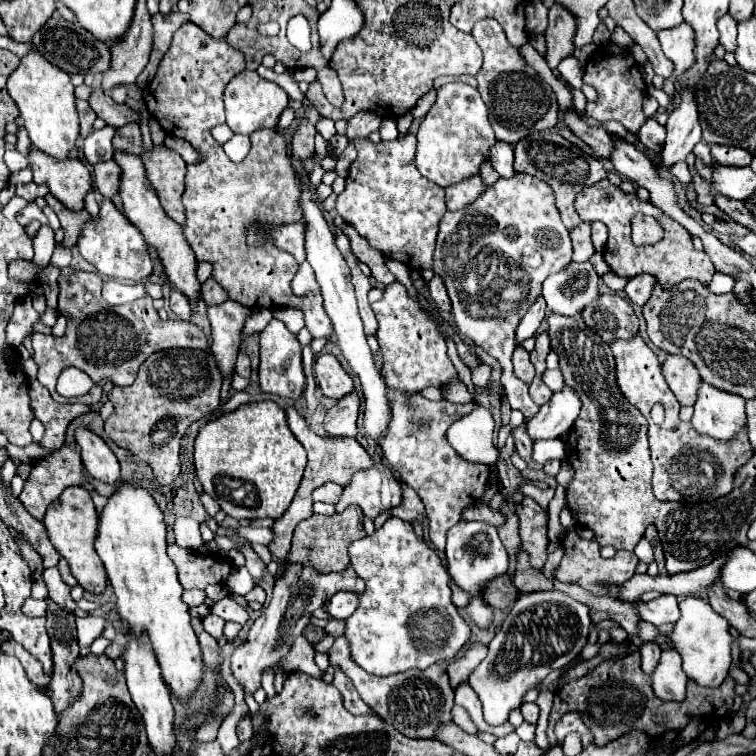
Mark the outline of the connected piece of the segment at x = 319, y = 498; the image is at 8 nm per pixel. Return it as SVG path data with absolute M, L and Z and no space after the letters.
M322 484L320 488L316 488L316 492L312 494L312 498L316 500L316 502L328 502L328 504L336 504L338 500L340 500L340 496L342 496L342 486L340 484Z

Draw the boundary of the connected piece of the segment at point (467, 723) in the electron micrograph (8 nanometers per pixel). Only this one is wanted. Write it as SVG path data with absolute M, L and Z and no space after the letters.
M454 705L452 709L453 722L468 734L476 734L478 729L468 712L461 706Z

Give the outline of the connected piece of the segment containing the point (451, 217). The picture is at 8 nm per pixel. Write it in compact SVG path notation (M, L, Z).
M516 172L512 178L498 178L496 184L486 186L486 192L482 192L472 204L464 206L462 210L456 210L456 212L446 212L446 216L440 220L438 244L436 244L436 252L434 252L434 272L440 274L446 282L450 282L448 276L452 276L452 286L446 286L446 288L448 288L450 300L452 300L454 322L456 322L460 334L464 334L466 338L470 338L476 346L480 346L482 350L486 350L490 356L494 356L494 358L500 362L500 366L502 366L502 380L500 380L500 382L502 382L502 386L506 388L508 402L510 402L512 408L520 410L526 418L532 416L532 414L536 414L540 408L538 408L538 406L532 402L532 398L528 396L528 384L522 382L522 380L518 380L518 378L514 376L514 372L512 372L512 360L510 360L510 358L512 358L512 352L514 352L514 348L516 348L516 340L514 340L514 336L512 336L512 326L510 326L510 324L512 324L512 322L510 322L510 304L532 306L532 304L536 302L536 298L540 296L540 292L542 292L542 282L546 280L546 276L550 276L552 272L558 272L562 266L566 266L566 264L570 262L570 256L572 256L572 242L568 240L568 230L566 230L566 226L562 224L560 214L558 214L558 208L556 208L556 204L554 204L554 192L552 192L552 188L550 188L548 184L544 184L542 180L538 180L538 178L534 178L534 176L528 176L528 174L518 174L518 172Z

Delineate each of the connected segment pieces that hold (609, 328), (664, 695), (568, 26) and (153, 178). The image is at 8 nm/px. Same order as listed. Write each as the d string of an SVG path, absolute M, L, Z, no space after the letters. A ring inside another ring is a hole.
M602 294L596 304L590 304L582 312L582 318L606 342L632 340L638 334L638 316L618 294Z
M672 648L664 650L656 672L652 674L652 688L656 696L664 702L682 702L686 698L686 682L688 676L684 676L680 654L672 652Z
M554 4L550 8L550 22L544 32L546 38L546 62L554 70L558 62L566 56L572 56L572 16L560 8L560 4Z
M154 146L152 150L144 150L142 162L146 166L148 180L158 192L158 198L166 210L166 214L184 226L184 176L186 176L186 162L182 156L166 146Z

